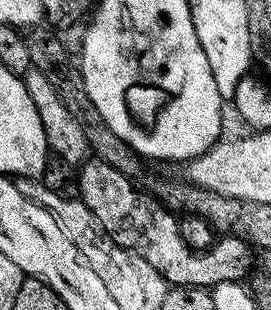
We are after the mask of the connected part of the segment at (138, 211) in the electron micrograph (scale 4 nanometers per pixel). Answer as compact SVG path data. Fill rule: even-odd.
M89 158L80 165L76 178L79 198L87 206L87 210L91 210L91 214L95 214L98 226L121 248L127 249L134 256L139 256L148 262L156 270L158 277L162 281L166 280L166 285L212 289L214 284L222 284L228 280L241 282L246 279L245 275L247 275L246 277L250 275L249 267L253 264L253 258L255 262L255 256L253 252L253 256L249 253L249 250L251 251L249 240L240 236L225 234L214 239L210 248L194 250L181 236L178 217L174 213L168 212L161 205L160 200L150 196L148 192L138 187L134 181L128 180L123 174L119 174L119 170L115 170L115 166L107 166L107 162Z

